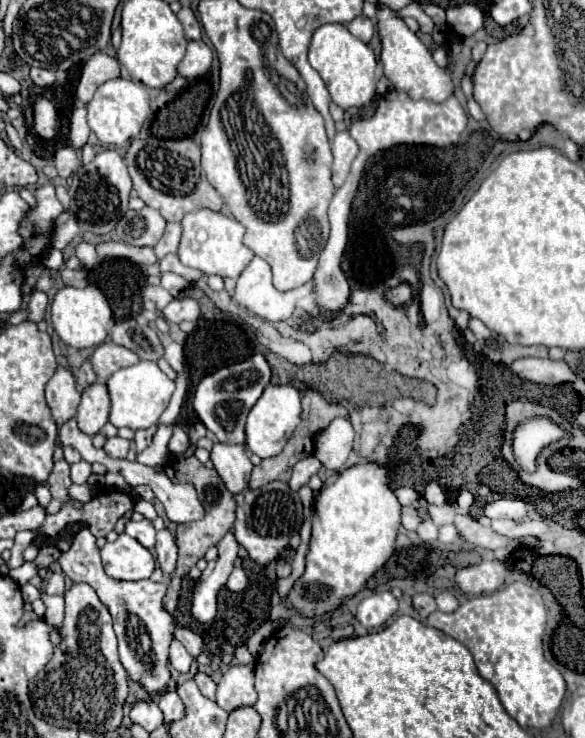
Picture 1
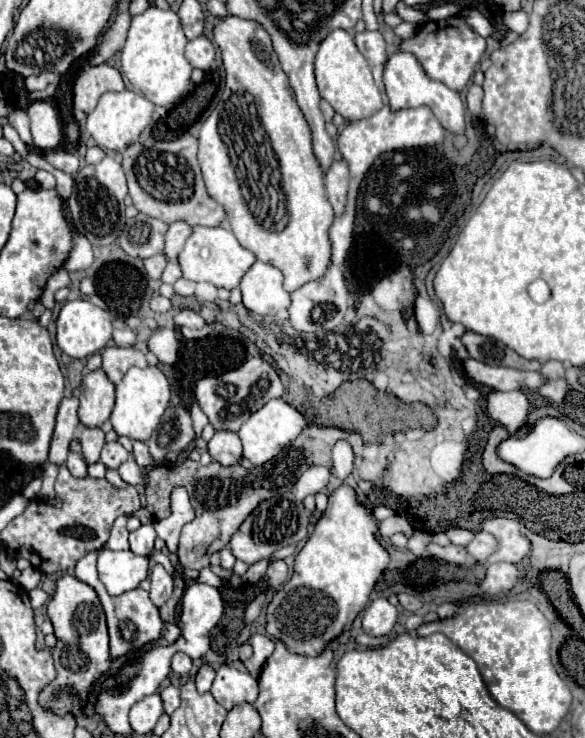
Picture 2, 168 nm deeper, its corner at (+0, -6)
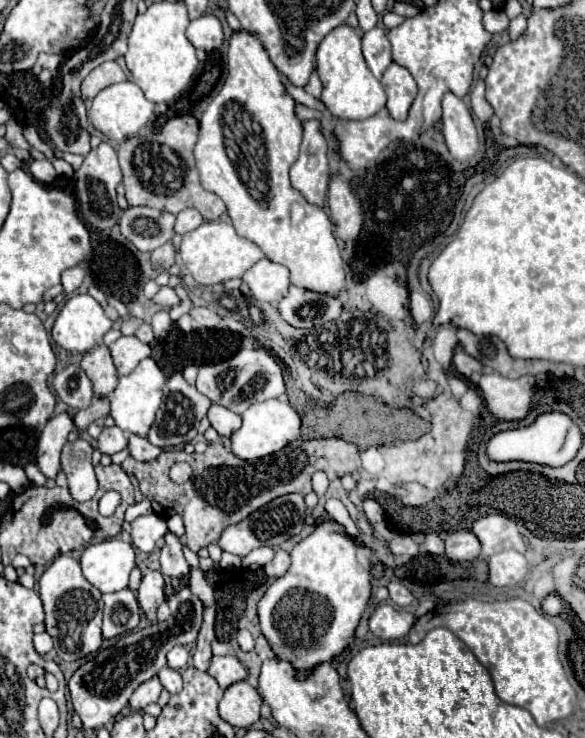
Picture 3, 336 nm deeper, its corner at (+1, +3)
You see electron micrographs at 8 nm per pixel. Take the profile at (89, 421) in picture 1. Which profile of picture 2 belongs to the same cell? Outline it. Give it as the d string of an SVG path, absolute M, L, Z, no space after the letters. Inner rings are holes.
M102 368L86 372L80 384L80 422L84 426L102 426L114 408L114 384L108 380Z

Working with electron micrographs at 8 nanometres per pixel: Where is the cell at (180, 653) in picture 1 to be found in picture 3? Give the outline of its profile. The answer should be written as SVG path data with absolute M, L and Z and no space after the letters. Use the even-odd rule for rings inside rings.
M175 645L169 653L167 653L167 665L171 669L183 669L189 661L189 651L183 645Z

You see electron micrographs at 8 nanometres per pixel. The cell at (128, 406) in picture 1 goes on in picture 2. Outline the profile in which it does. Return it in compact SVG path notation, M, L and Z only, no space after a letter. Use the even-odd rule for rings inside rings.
M156 366L146 368L130 368L124 380L116 386L116 406L112 410L110 422L118 436L128 436L132 440L146 442L160 422L164 410L170 404L170 384L166 376Z

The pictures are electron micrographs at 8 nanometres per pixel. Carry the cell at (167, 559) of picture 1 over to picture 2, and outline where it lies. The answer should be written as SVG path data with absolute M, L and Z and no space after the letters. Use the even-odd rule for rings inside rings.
M156 564L156 566L152 568L148 594L150 594L150 600L152 600L152 604L154 604L156 608L160 608L160 606L170 598L170 594L172 594L172 582L174 582L172 576L170 576L160 564Z

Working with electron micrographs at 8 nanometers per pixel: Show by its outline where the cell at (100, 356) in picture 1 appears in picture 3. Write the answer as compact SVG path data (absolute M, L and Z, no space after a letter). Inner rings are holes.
M119 337L115 343L109 345L109 351L115 361L117 373L121 375L129 375L141 359L151 355L149 345L141 343L137 337Z

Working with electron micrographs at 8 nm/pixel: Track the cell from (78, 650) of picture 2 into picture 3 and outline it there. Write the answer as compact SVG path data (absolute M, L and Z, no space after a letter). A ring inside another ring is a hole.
M69 555L57 557L51 567L39 579L39 595L45 607L45 627L53 637L55 651L63 661L77 661L87 657L89 653L99 651L101 637L101 619L103 619L103 599L97 587L91 587L87 579L83 579L79 561Z

